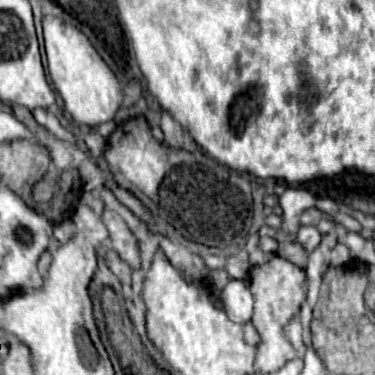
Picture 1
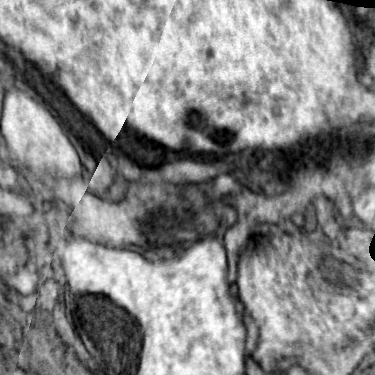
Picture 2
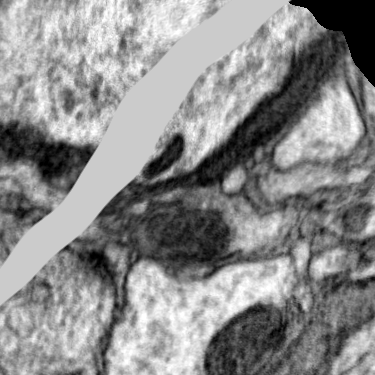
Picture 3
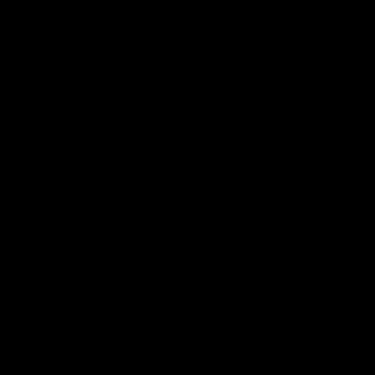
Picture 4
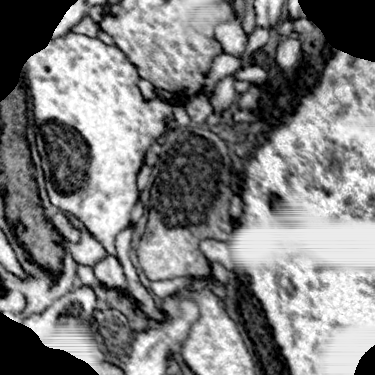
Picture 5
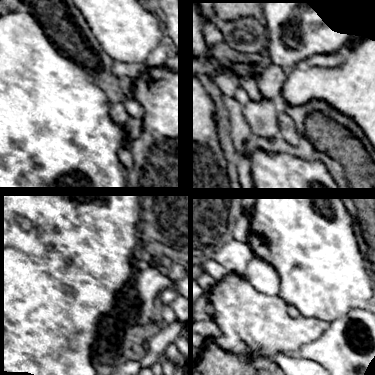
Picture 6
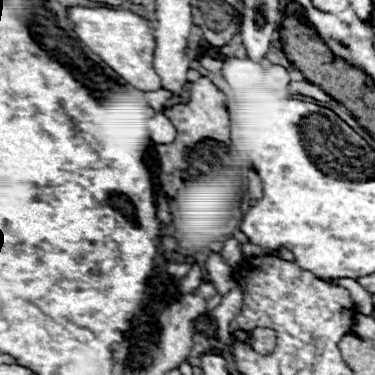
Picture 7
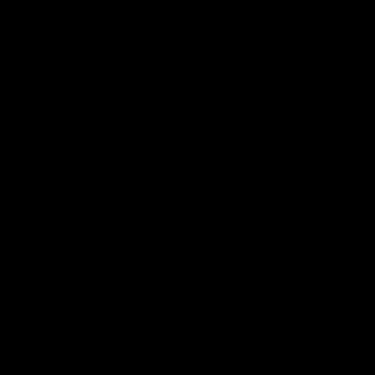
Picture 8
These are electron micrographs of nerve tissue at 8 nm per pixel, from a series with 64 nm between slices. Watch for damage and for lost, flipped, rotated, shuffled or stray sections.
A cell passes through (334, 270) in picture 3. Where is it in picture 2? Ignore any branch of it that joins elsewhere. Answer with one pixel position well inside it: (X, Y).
(25, 282)

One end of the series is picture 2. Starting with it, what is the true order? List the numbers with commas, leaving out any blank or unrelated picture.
2, 3, 7, 5, 6, 1

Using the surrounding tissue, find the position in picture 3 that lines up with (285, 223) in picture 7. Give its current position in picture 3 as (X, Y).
(153, 308)

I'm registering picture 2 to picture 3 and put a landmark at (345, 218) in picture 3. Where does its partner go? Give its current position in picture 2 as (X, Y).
(4, 223)

